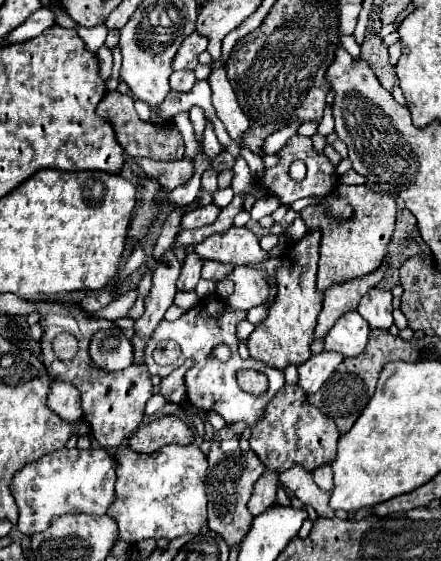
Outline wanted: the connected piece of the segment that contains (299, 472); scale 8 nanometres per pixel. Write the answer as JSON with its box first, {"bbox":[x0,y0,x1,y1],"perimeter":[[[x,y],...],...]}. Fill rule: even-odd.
{"bbox":[280,465,334,517],"perimeter":[[[300,465],[288,469],[286,473],[282,473],[280,477],[280,485],[290,489],[292,495],[296,495],[302,503],[312,505],[318,513],[318,517],[334,517],[332,507],[328,507],[330,501],[330,493],[322,491],[314,481],[312,475],[308,471],[304,471]]]}

